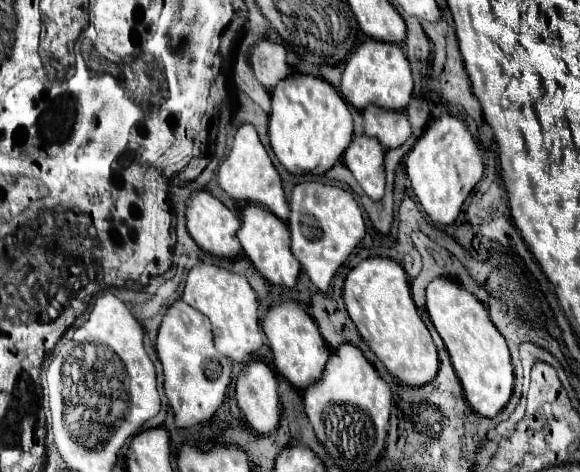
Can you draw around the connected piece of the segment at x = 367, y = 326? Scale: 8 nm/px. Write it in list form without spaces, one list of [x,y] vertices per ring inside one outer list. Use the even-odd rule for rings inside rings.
[[[381,257],[361,261],[345,279],[343,299],[357,331],[393,377],[407,387],[423,387],[435,379],[439,367],[437,349],[429,329],[417,313],[407,275],[399,263]]]

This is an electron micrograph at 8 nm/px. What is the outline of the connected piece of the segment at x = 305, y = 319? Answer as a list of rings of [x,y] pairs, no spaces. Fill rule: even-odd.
[[[285,301],[285,303],[271,307],[263,321],[263,331],[265,331],[265,335],[269,339],[269,347],[273,351],[275,369],[295,389],[305,389],[305,387],[313,385],[317,379],[321,379],[325,363],[329,359],[329,347],[327,347],[325,339],[321,337],[315,321],[295,301]]]

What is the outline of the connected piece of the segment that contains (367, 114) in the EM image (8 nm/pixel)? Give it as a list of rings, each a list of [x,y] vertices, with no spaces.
[[[369,105],[363,111],[363,121],[365,135],[377,139],[385,149],[401,147],[401,143],[405,143],[405,139],[411,135],[411,125],[403,111],[389,111],[377,105]]]

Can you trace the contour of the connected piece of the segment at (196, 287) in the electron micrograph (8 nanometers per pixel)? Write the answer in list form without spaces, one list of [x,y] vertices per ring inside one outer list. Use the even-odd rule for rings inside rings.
[[[199,263],[187,275],[183,301],[193,309],[201,311],[205,317],[209,317],[213,325],[215,347],[231,361],[243,363],[251,353],[263,347],[263,333],[259,329],[259,315],[257,315],[259,301],[243,275],[219,269],[215,265]]]

